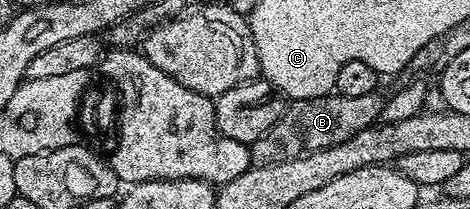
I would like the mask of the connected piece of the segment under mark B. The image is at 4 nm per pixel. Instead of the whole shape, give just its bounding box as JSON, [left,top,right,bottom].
[250,91,384,165]

